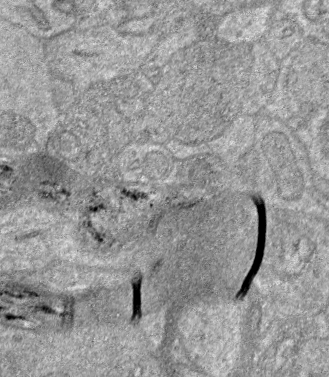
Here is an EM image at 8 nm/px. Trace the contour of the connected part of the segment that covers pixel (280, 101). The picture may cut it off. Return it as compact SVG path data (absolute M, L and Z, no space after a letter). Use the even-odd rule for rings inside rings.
M298 48L279 61L279 73L274 89L260 114L286 122L299 113L302 103L294 97L288 88L289 69L297 54Z

